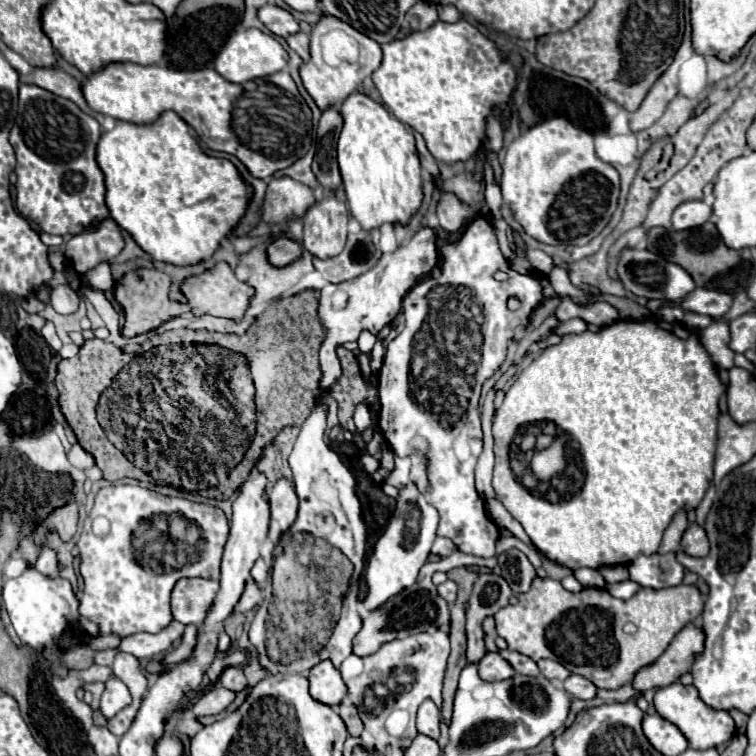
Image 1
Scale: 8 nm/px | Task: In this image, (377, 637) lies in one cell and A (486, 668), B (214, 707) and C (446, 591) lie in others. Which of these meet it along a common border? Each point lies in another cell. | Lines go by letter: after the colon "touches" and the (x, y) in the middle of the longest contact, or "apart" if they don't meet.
A: apart
B: apart
C: touches (441, 597)

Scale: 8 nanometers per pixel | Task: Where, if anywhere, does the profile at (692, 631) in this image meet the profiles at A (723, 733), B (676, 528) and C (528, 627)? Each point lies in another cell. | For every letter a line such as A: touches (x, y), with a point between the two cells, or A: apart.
A: touches (668, 684)
B: apart
C: touches (661, 653)

